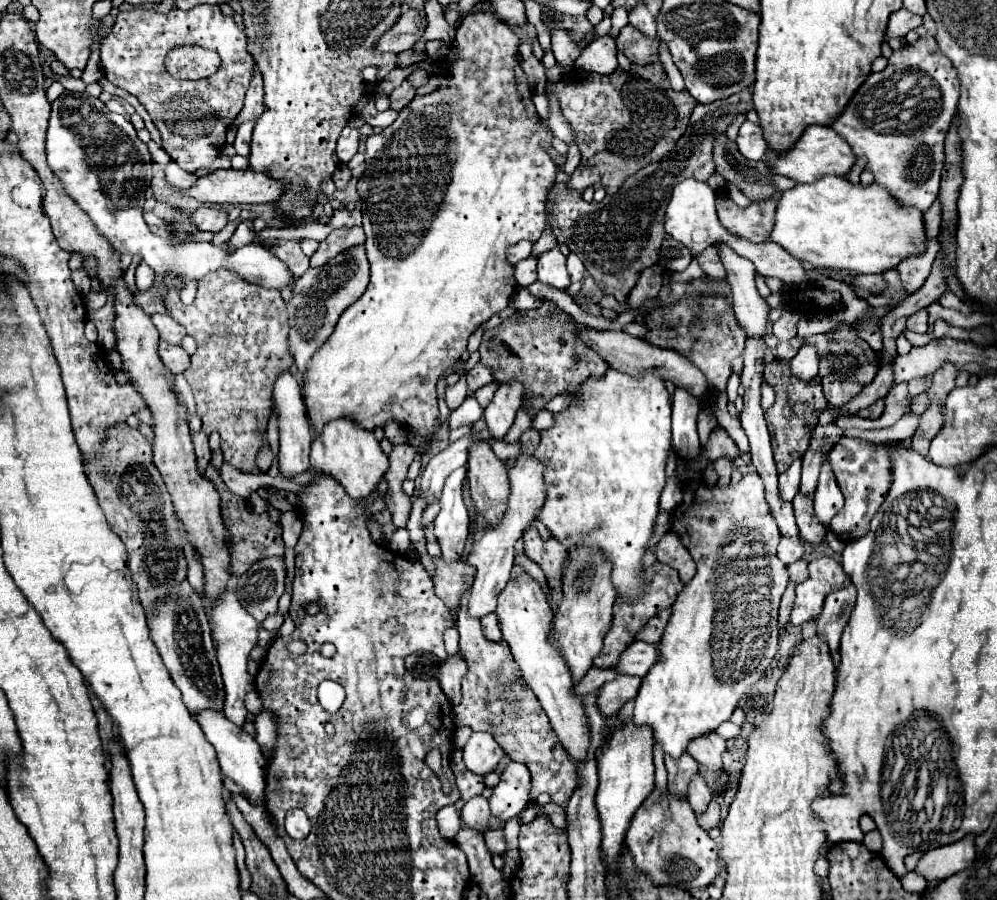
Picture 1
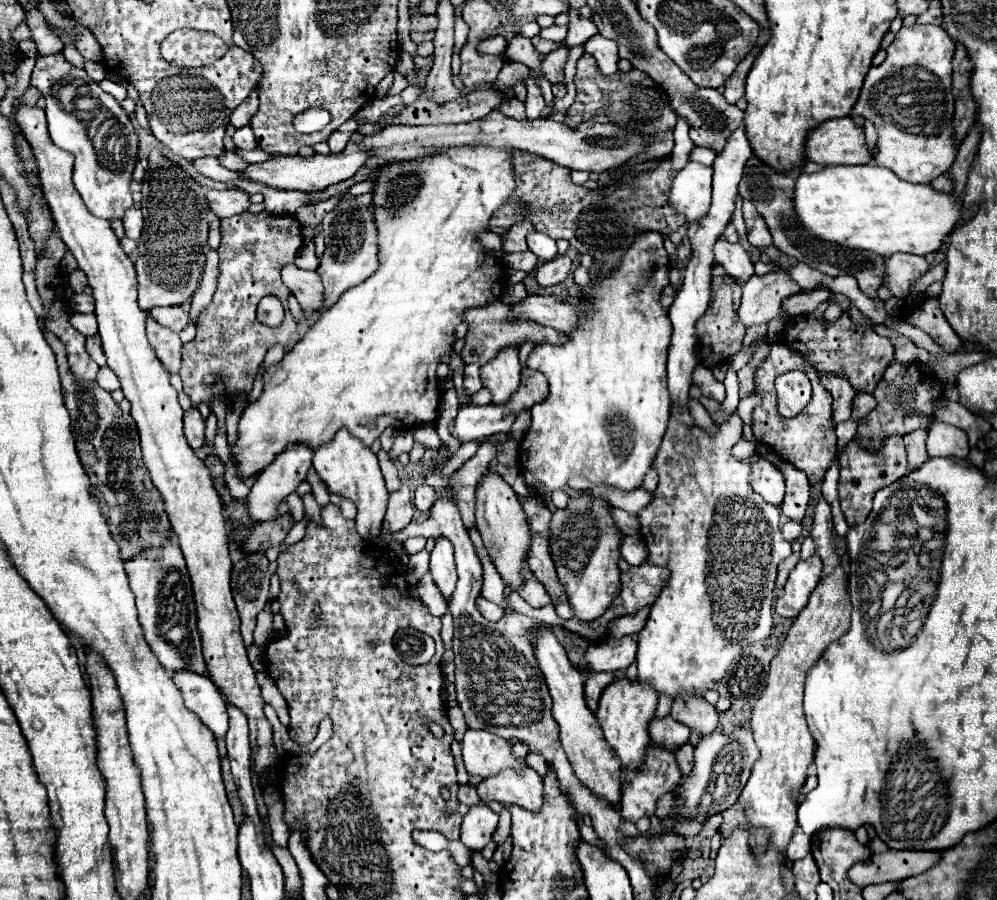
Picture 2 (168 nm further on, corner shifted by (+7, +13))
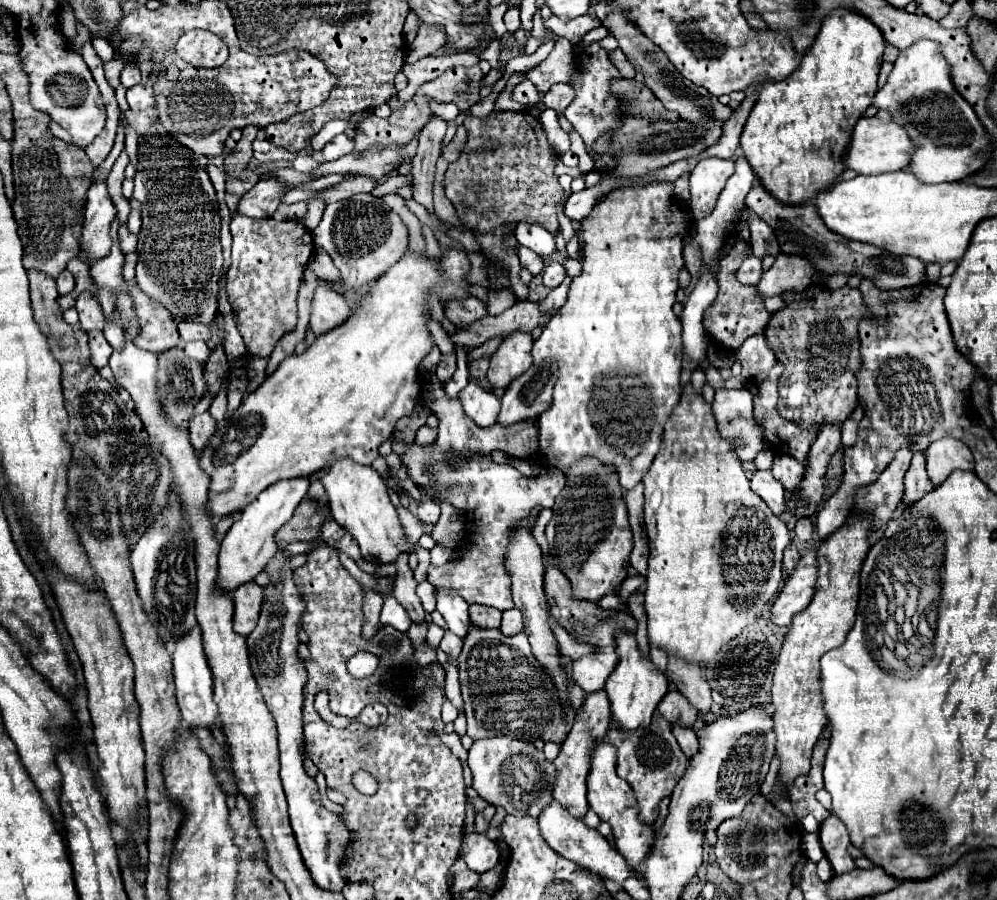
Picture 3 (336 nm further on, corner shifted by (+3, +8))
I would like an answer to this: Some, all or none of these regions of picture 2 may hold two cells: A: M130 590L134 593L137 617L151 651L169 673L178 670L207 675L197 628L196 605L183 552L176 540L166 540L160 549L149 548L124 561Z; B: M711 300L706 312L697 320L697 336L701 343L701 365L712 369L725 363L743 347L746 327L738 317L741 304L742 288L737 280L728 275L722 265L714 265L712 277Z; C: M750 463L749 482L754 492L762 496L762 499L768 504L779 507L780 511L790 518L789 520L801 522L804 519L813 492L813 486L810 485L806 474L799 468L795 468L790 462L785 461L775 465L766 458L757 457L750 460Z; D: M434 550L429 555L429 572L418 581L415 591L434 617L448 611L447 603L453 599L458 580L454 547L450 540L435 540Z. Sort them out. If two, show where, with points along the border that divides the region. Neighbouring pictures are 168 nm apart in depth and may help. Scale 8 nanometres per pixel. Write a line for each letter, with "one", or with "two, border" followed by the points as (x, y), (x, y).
A: one
B: one
C: two, border (777, 465), (777, 469), (784, 481), (784, 494), (779, 506)
D: two, border (429, 571), (435, 587), (447, 602)

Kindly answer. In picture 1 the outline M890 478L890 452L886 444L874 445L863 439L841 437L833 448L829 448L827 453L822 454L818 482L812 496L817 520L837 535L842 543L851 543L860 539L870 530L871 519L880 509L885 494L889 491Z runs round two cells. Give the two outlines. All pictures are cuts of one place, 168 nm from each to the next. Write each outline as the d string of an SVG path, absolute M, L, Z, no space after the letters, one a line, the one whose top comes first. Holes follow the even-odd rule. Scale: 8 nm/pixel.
M841 437L833 448L828 449L827 456L844 497L844 505L831 519L829 531L837 535L842 543L851 543L868 534L871 519L880 509L885 494L889 491L890 452L886 444L874 445L863 439Z
M827 453L822 454L822 464L818 474L818 482L814 495L814 511L817 520L830 528L830 521L841 511L844 497L836 483Z

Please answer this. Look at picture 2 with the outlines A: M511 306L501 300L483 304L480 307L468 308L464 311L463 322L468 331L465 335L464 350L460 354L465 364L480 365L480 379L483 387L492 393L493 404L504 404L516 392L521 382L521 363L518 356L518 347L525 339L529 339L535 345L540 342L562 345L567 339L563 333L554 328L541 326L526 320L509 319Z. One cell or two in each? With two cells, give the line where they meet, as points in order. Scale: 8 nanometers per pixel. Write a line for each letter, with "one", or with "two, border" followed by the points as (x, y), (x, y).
A: two, border (517, 347), (515, 345), (505, 345), (491, 359), (480, 365)

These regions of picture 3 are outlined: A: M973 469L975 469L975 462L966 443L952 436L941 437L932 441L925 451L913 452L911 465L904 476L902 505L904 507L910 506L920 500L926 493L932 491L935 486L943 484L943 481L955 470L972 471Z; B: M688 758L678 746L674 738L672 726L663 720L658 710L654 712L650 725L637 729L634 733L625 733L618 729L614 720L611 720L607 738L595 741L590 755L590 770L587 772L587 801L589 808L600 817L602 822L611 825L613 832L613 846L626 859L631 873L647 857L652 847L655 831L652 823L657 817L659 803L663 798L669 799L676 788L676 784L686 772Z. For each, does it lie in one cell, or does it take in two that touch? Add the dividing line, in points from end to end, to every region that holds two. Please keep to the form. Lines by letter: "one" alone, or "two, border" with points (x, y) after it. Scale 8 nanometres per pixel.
A: two, border (925, 451), (925, 468), (930, 480), (935, 485)
B: two, border (607, 737), (616, 750), (616, 773), (627, 782), (635, 797), (636, 815), (650, 824)

